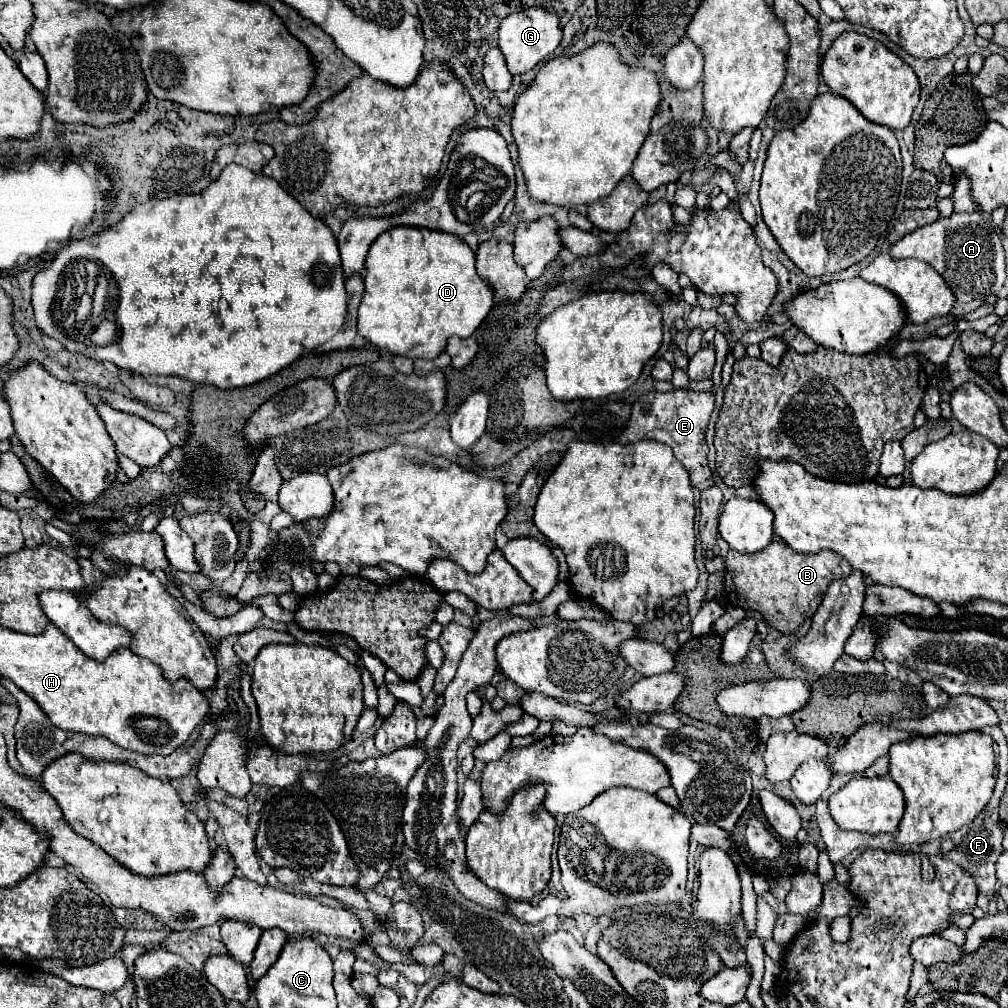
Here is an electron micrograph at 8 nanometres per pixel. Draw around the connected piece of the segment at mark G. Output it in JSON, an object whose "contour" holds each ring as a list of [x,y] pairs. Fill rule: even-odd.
{"contour":[[[525,7],[513,15],[507,15],[501,21],[497,33],[499,33],[499,47],[513,75],[523,75],[525,71],[533,69],[539,61],[543,61],[547,55],[551,55],[557,49],[563,37],[559,15],[541,7]]]}

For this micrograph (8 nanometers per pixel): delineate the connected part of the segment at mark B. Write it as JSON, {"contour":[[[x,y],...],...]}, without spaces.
{"contour":[[[773,541],[765,549],[753,555],[729,551],[725,557],[725,595],[729,603],[759,611],[769,627],[791,635],[807,617],[813,617],[831,581],[843,579],[851,573],[849,561],[837,557],[833,551],[823,549],[821,553],[801,555],[789,549],[781,541]]]}

